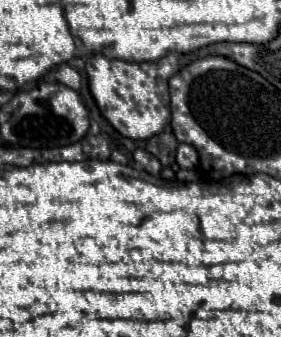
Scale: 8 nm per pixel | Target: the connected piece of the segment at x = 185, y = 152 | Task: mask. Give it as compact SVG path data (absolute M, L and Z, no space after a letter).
M180 144L176 150L176 162L180 164L180 168L188 168L188 170L196 168L200 162L196 148L190 144Z

